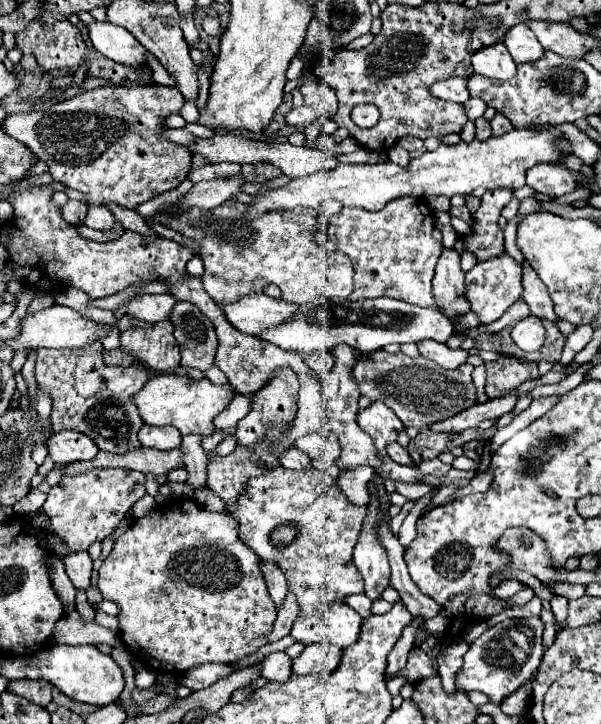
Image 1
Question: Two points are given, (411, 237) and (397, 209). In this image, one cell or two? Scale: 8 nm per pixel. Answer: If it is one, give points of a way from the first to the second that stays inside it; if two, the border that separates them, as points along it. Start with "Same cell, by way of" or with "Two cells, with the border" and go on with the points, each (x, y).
Same cell, by way of (404, 242)

